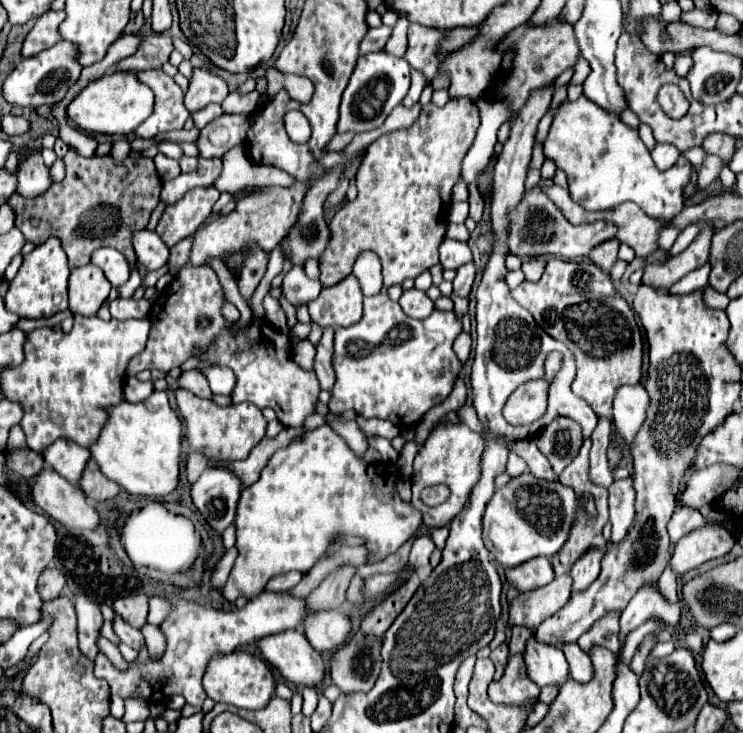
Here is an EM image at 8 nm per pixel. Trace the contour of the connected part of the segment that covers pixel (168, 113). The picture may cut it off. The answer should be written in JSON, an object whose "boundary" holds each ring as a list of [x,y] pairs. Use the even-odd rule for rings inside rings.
{"boundary":[[[141,70],[137,80],[147,84],[155,92],[153,114],[135,128],[137,138],[153,138],[159,132],[181,130],[185,120],[191,116],[183,106],[183,90],[163,70]]]}

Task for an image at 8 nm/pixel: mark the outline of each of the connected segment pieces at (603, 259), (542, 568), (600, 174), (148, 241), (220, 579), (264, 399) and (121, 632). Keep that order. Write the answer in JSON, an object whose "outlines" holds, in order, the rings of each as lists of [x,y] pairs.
{"outlines":[[[[609,238],[607,242],[595,246],[589,252],[589,258],[591,258],[593,264],[597,264],[605,272],[609,272],[611,266],[617,262],[617,252],[619,252],[619,240],[617,238]]],[[[545,556],[527,560],[527,564],[519,564],[515,568],[507,568],[505,576],[507,576],[507,582],[521,592],[545,586],[547,582],[551,582],[555,578],[551,562]]],[[[585,96],[577,102],[567,100],[557,110],[545,140],[545,156],[565,170],[571,198],[585,210],[609,210],[623,202],[635,202],[659,224],[665,224],[683,210],[683,188],[693,172],[685,156],[679,156],[673,168],[665,172],[657,170],[637,130]]],[[[137,230],[131,236],[131,244],[137,256],[137,262],[147,270],[157,270],[169,260],[169,248],[163,244],[157,232],[153,230]]],[[[233,546],[233,548],[229,548],[229,550],[225,552],[223,560],[217,564],[217,568],[215,568],[215,572],[213,572],[213,580],[211,580],[211,582],[213,582],[213,586],[215,586],[215,588],[225,584],[225,580],[227,580],[229,572],[231,572],[231,568],[233,568],[235,558],[237,558],[237,548]]],[[[253,318],[241,330],[235,330],[233,324],[227,324],[207,348],[195,346],[193,358],[205,360],[211,364],[227,366],[235,372],[237,384],[231,392],[233,404],[253,402],[259,408],[273,408],[279,414],[283,426],[303,426],[303,420],[315,412],[315,402],[319,396],[319,382],[313,372],[303,370],[293,364],[293,344],[289,336],[281,334],[269,322]]],[[[119,614],[113,616],[113,630],[115,630],[115,634],[119,636],[121,642],[125,642],[127,646],[131,646],[131,648],[135,648],[135,650],[137,650],[137,648],[141,646],[141,642],[143,642],[141,632],[135,630],[135,628],[131,628]]]]}

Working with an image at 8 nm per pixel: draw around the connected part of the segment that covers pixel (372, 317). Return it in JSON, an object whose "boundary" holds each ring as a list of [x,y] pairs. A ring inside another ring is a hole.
{"boundary":[[[375,294],[363,298],[363,318],[349,328],[335,328],[335,352],[333,352],[333,370],[337,374],[335,386],[331,390],[329,410],[347,412],[353,410],[365,418],[385,418],[395,426],[413,426],[417,424],[427,410],[443,402],[453,390],[455,378],[461,370],[461,362],[453,352],[453,340],[463,330],[461,322],[455,318],[455,312],[433,310],[425,320],[409,318],[397,302],[387,294]]]}

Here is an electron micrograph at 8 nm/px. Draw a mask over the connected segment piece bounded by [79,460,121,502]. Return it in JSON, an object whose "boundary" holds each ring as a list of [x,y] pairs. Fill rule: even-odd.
{"boundary":[[[89,460],[87,468],[85,468],[85,474],[81,478],[81,490],[87,494],[89,500],[93,502],[105,502],[105,500],[111,500],[119,494],[119,484],[115,484],[113,480],[109,480],[101,470],[99,466],[95,464],[95,460]]]}

